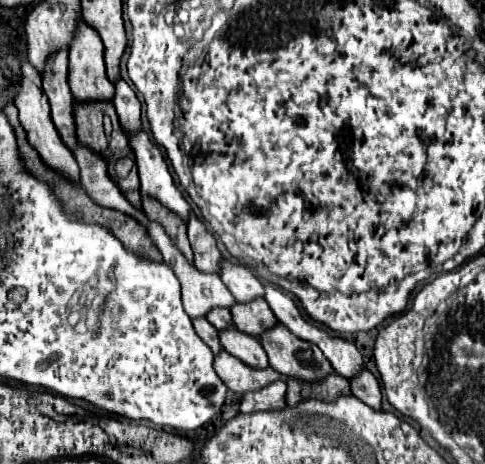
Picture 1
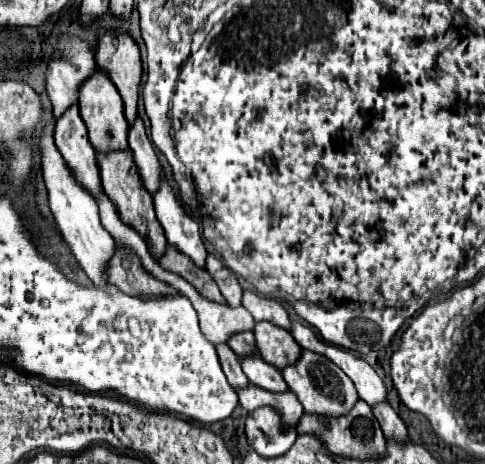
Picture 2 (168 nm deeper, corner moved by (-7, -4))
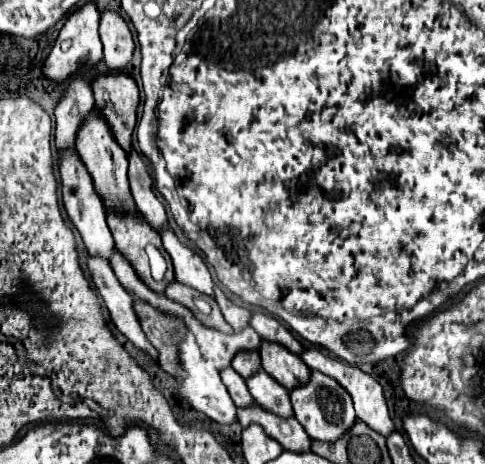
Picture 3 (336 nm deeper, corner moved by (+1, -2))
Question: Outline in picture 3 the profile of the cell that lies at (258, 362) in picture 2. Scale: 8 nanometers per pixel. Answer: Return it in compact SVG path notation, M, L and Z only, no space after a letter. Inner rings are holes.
M260 370L260 374L254 374L252 378L248 378L246 384L260 408L264 408L280 418L294 416L288 390L284 386L280 386L272 376L268 376L264 370Z

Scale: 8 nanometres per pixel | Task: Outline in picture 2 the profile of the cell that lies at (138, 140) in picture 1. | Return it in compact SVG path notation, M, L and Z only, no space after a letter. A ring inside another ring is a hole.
M164 174L160 178L160 186L152 194L152 198L154 198L154 210L158 216L158 222L162 224L168 242L172 246L180 248L180 252L184 252L196 264L204 266L206 248L204 248L204 242L200 236L200 226L192 216L188 216L182 202L176 198L172 186L164 178Z

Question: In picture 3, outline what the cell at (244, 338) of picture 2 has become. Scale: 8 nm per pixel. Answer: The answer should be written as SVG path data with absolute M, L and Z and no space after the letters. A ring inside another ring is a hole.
M238 354L232 360L232 368L242 376L242 378L250 378L252 374L262 370L262 362L260 362L260 354Z

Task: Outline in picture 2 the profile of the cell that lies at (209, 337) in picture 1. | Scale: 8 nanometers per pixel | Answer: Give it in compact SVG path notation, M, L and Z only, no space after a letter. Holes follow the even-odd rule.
M216 344L216 352L222 364L222 370L228 378L228 382L236 388L236 386L246 386L248 378L244 376L242 368L240 368L240 358L234 354L232 348L228 348L228 344Z

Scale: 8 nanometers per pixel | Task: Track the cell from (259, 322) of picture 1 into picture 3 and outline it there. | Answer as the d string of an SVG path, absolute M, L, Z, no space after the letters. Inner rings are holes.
M264 342L260 348L260 358L264 372L268 372L286 390L304 386L310 380L310 368L304 366L302 358L274 342Z

